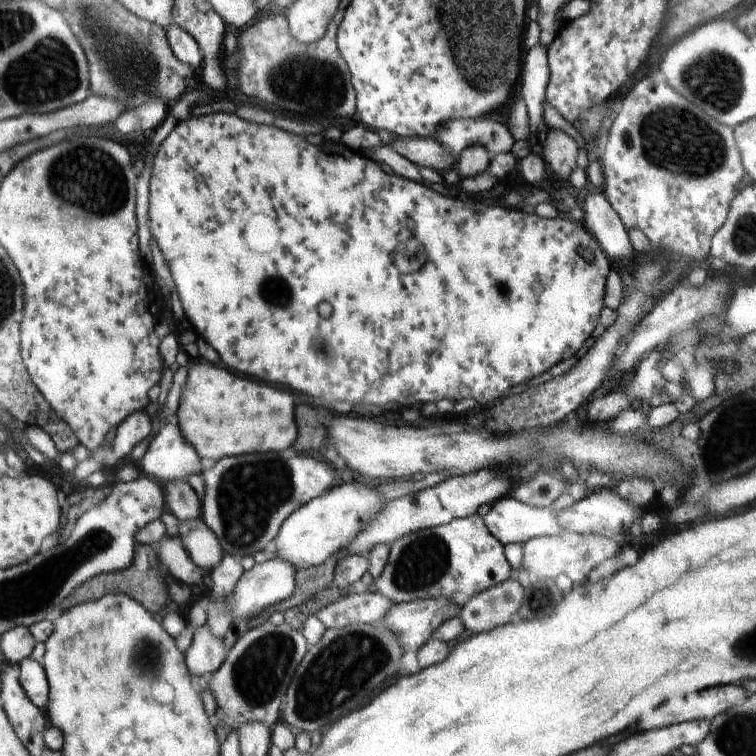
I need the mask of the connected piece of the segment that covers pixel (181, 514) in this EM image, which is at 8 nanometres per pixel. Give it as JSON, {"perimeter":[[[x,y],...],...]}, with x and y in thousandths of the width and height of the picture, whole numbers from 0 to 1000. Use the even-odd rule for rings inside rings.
{"perimeter":[[[246,635],[216,638],[216,646],[221,676],[235,689],[246,690],[266,684],[266,664]]]}

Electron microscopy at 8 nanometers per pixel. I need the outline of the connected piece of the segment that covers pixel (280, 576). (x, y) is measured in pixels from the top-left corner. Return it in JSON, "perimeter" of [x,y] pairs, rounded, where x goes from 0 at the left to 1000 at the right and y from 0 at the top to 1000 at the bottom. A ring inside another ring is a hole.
{"perimeter":[[[368,735],[321,757],[308,795],[311,815],[337,815],[354,802],[384,791],[390,779],[390,758],[388,749]]]}

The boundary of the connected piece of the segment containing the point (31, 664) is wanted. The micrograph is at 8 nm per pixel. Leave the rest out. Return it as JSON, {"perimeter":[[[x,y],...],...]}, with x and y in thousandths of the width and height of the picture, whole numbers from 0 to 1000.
{"perimeter":[[[40,869],[29,874],[24,881],[26,886],[25,902],[36,922],[48,937],[58,939],[66,923],[66,911],[58,884]]]}

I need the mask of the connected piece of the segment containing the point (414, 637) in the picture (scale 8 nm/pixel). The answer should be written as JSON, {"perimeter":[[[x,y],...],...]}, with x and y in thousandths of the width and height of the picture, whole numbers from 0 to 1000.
{"perimeter":[[[589,790],[521,798],[504,821],[522,844],[532,849],[532,866],[553,864],[587,823],[606,813],[607,807]]]}

